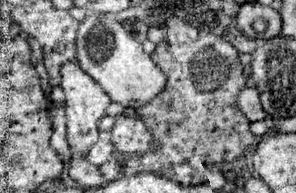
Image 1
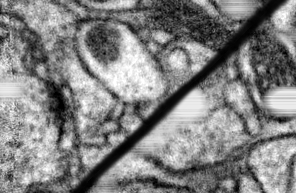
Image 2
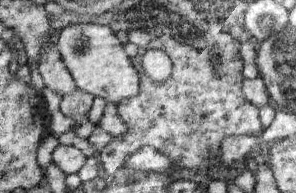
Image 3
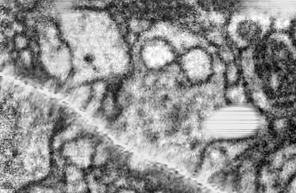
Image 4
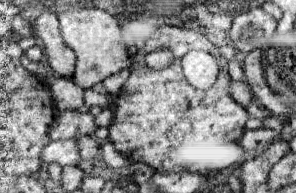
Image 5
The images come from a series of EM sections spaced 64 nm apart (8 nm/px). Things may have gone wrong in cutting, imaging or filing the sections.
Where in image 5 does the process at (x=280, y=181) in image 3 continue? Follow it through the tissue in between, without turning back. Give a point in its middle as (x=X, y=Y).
(x=295, y=167)

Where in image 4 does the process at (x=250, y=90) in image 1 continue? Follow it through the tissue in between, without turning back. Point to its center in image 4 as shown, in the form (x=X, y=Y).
(x=237, y=94)

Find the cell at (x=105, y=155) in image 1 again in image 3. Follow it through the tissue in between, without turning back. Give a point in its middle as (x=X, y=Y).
(x=68, y=159)

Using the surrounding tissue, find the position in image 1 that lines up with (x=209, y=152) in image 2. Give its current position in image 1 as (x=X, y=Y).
(x=215, y=152)

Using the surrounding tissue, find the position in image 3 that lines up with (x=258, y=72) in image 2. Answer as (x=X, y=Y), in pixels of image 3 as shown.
(x=281, y=74)

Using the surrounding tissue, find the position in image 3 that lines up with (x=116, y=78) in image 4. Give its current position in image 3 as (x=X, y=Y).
(x=113, y=92)

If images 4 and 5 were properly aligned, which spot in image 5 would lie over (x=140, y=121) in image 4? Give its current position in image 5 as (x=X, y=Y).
(x=147, y=123)

